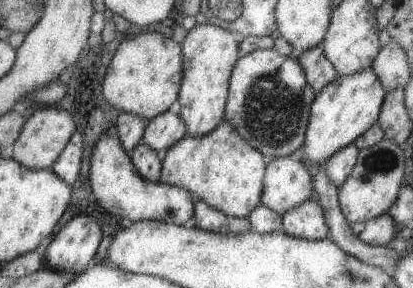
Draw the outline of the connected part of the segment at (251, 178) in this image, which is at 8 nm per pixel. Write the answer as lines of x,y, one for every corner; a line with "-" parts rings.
224,119
211,133
199,137
188,134
165,151
162,154
160,181
187,188
187,191
192,193
195,201
204,201
231,217
247,218
251,211
261,203
266,165
265,156
258,149
249,145
237,133
237,130

